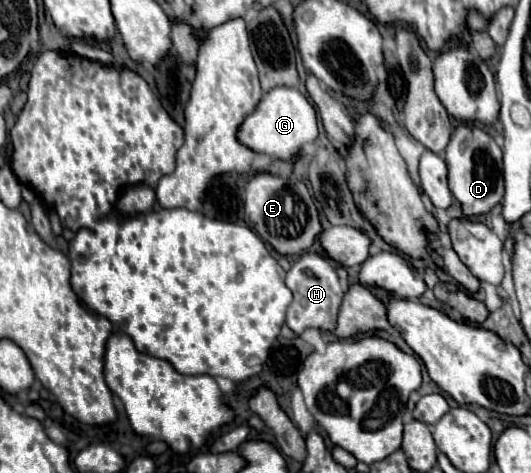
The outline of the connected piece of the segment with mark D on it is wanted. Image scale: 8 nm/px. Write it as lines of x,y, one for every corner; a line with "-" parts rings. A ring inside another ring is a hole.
459,125
445,149
447,181
453,197
461,203
461,211
467,217
479,217
489,213
497,203
501,203
505,193
501,149
493,137
473,125

